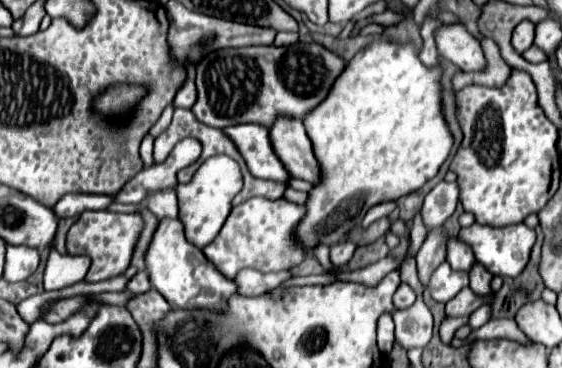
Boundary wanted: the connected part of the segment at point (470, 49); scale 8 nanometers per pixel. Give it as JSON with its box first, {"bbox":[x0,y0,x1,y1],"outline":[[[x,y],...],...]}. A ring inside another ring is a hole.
{"bbox":[435,24,487,72],"outline":[[[463,24],[441,26],[439,34],[435,36],[439,56],[451,60],[465,72],[479,72],[487,68],[481,42],[471,36]]]}

